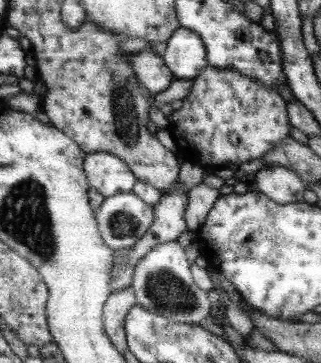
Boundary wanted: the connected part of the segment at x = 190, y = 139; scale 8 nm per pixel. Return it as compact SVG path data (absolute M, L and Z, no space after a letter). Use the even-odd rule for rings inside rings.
M209 66L192 80L181 107L172 111L168 120L168 130L182 159L204 169L224 167L228 163L239 166L259 159L281 140L288 139L291 127L287 123L285 103L277 91L237 71ZM229 135L235 135L237 145L231 144Z

